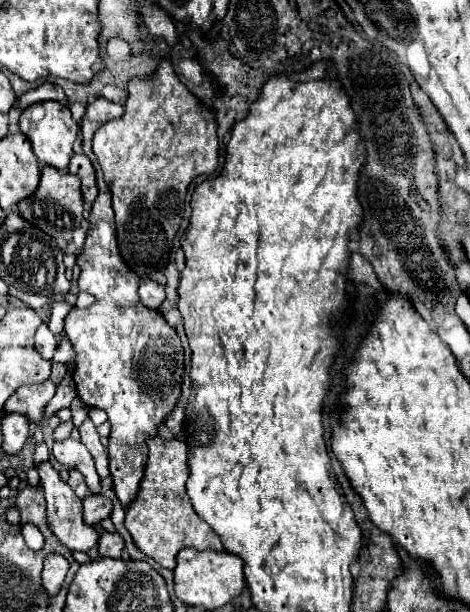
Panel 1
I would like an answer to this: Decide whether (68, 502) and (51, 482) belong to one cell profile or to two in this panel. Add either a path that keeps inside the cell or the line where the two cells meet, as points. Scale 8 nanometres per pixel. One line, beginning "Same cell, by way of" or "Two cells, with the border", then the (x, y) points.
Same cell, by way of (70, 496)

